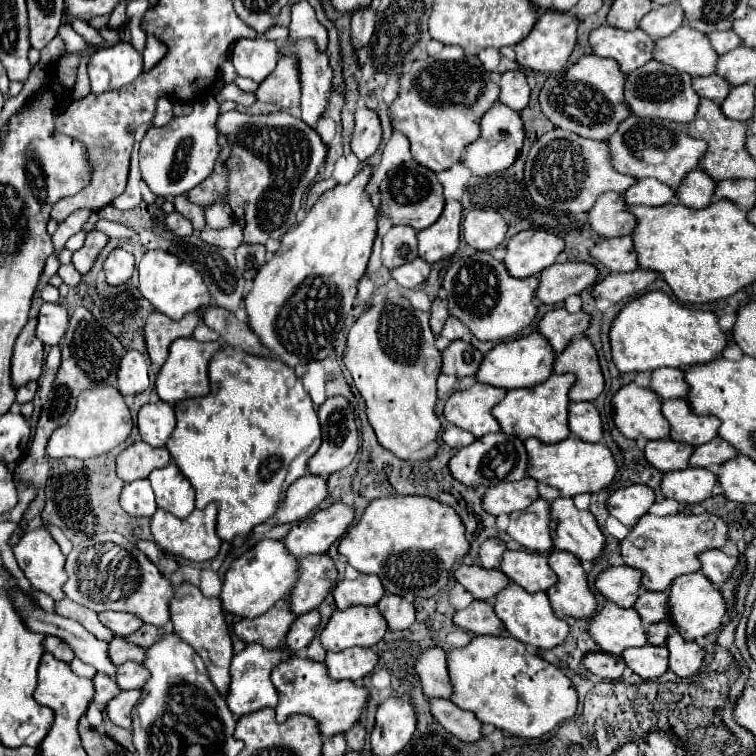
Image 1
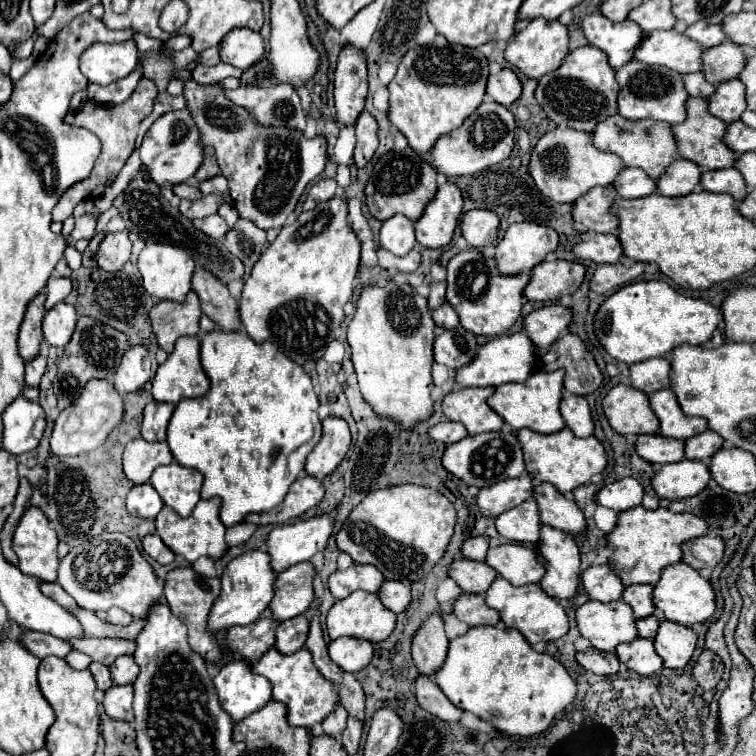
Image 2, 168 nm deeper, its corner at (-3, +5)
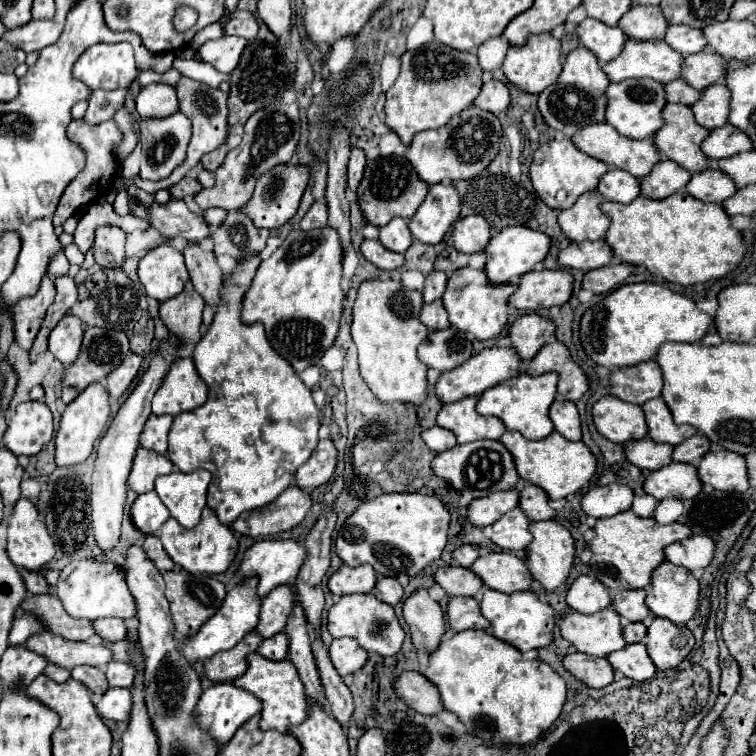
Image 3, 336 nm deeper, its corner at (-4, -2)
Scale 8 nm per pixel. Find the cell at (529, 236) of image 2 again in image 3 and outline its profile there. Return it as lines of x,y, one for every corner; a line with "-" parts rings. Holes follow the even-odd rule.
508,227
492,235
488,241
488,247
484,249
486,253
486,275
492,283
518,283
524,273
532,269
534,263
542,261
550,249
550,239
548,235
534,231
530,227
-
512,279
512,281
510,281

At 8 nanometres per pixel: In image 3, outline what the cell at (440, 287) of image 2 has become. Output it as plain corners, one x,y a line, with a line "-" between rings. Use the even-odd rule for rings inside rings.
432,271
426,275
426,285
422,289
424,301
430,303
432,299
440,299
444,295
444,287
446,287
446,273
444,271

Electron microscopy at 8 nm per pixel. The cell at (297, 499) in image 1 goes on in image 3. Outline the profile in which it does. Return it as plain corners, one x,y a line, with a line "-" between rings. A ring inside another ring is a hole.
300,487
284,489
272,503
266,507
240,515
230,529
248,537
268,537
280,531
296,527
304,515
308,513
312,499
308,493
300,491

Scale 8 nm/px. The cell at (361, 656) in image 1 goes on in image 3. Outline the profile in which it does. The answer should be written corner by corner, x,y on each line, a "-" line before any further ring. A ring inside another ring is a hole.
342,637
342,639
332,641
330,659
332,659
332,663
340,675
350,675
366,663
368,653
354,639

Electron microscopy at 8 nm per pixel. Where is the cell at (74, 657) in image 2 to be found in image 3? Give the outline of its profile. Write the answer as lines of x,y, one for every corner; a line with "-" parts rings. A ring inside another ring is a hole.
48,665
42,673
46,677
50,677
52,681
58,681
58,683
62,683
62,681
66,681
70,677
70,671
68,669
62,669
62,667
56,667
56,665

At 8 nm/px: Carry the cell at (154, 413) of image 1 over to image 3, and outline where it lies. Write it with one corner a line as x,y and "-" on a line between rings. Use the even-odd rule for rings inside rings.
150,415
146,425
144,425
144,431
140,433
140,447
144,449
152,449
156,453
166,453
166,437
168,437
168,431
170,431
170,425
172,425
172,417
170,415

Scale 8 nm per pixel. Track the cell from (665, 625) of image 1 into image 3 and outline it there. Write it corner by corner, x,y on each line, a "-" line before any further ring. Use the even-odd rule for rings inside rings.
628,623
622,629
622,637
626,643
642,643
646,635
646,627
642,623

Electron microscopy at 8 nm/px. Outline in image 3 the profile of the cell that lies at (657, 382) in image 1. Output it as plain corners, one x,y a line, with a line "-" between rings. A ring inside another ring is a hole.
644,361
632,367
618,367
610,373
608,385
610,395
628,403
644,405
646,401
660,395
662,371
654,361

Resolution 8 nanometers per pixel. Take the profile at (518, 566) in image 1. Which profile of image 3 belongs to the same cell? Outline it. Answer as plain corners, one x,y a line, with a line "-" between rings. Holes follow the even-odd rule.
488,553
478,557
470,567
486,587
502,593
528,591
532,575
526,569
526,563
512,553
-
510,555
510,559
506,559

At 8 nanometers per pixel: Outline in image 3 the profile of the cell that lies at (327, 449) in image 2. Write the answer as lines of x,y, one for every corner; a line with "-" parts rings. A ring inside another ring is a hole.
324,439
312,451
312,457
296,471
296,487
310,491
330,481
336,469
336,447
332,439

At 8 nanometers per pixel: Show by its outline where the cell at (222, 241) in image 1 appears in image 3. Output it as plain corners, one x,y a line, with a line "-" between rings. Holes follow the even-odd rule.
170,199
168,203
152,203
148,207
148,217
152,227
156,227
164,237
184,237
192,243
200,243
210,235
210,227
202,215
192,213
184,201

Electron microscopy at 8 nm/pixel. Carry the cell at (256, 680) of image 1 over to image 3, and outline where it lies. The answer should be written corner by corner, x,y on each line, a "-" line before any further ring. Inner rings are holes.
214,683
200,695
194,713
200,729
226,745
244,721
260,713
260,701
232,683

